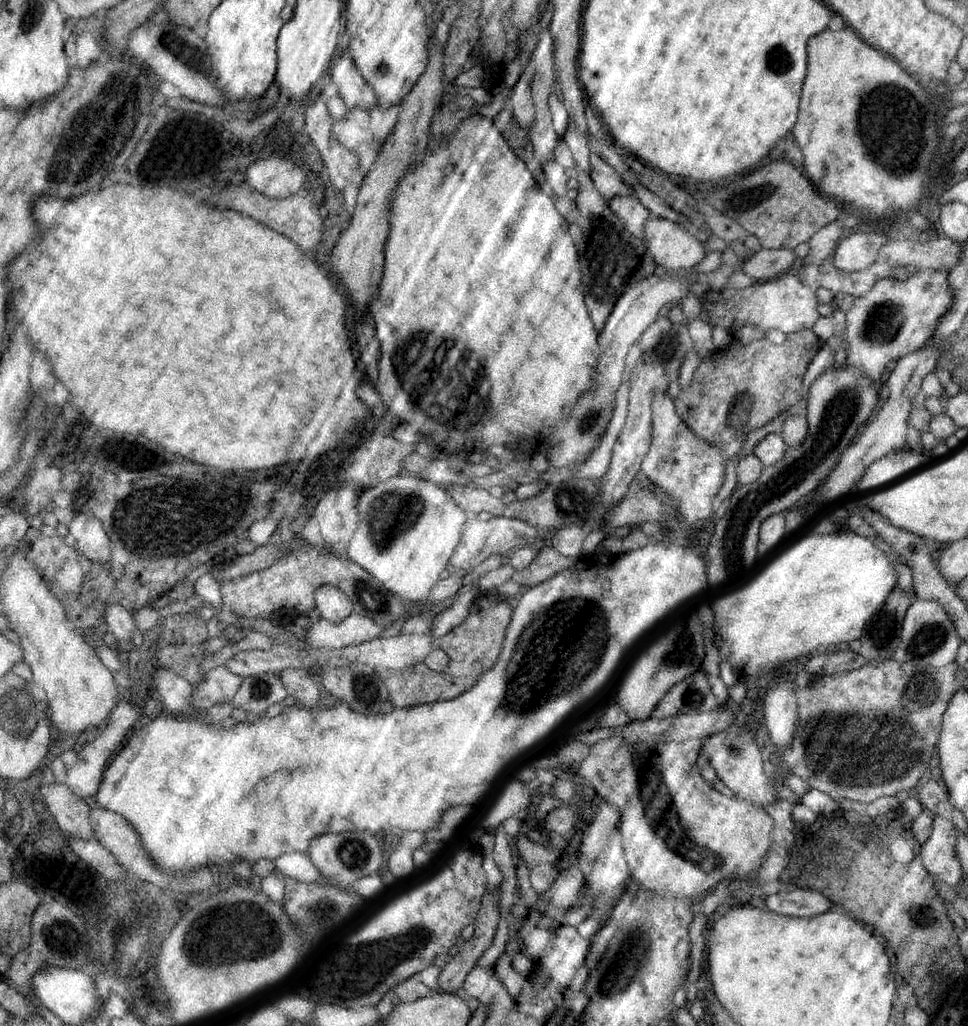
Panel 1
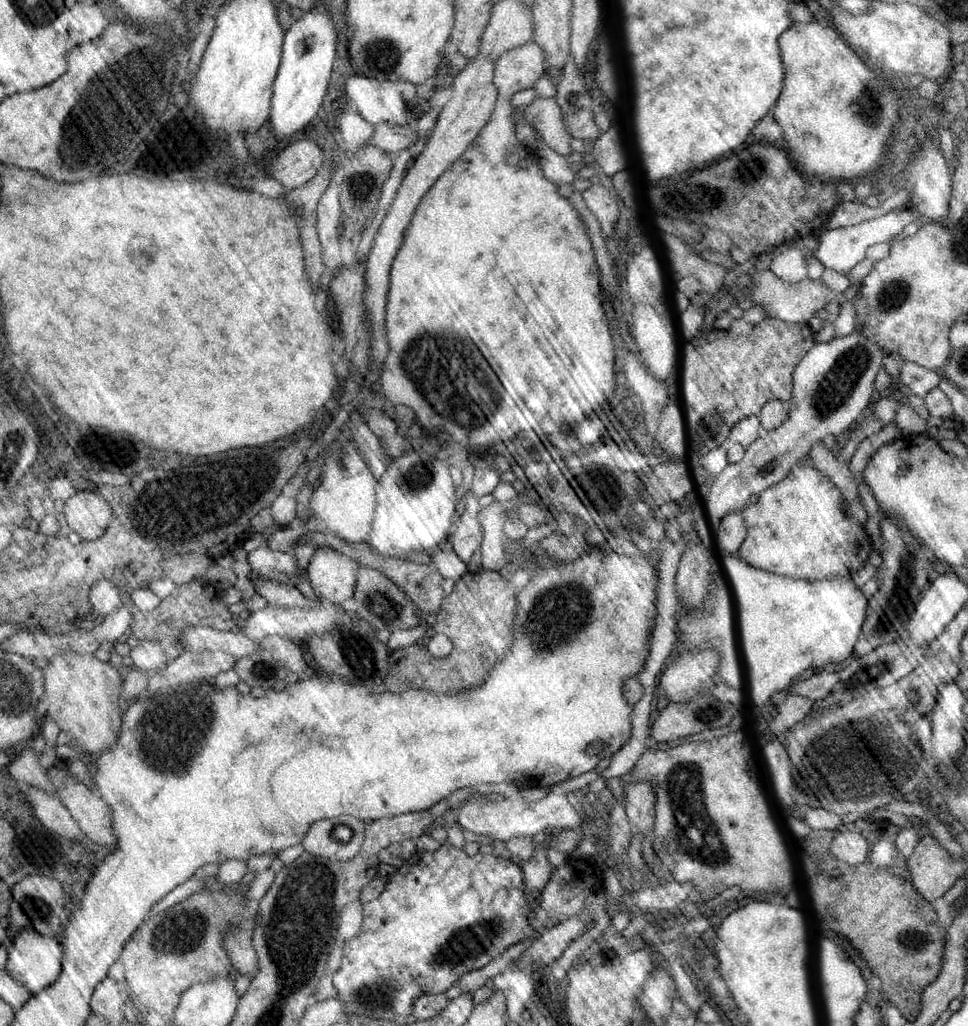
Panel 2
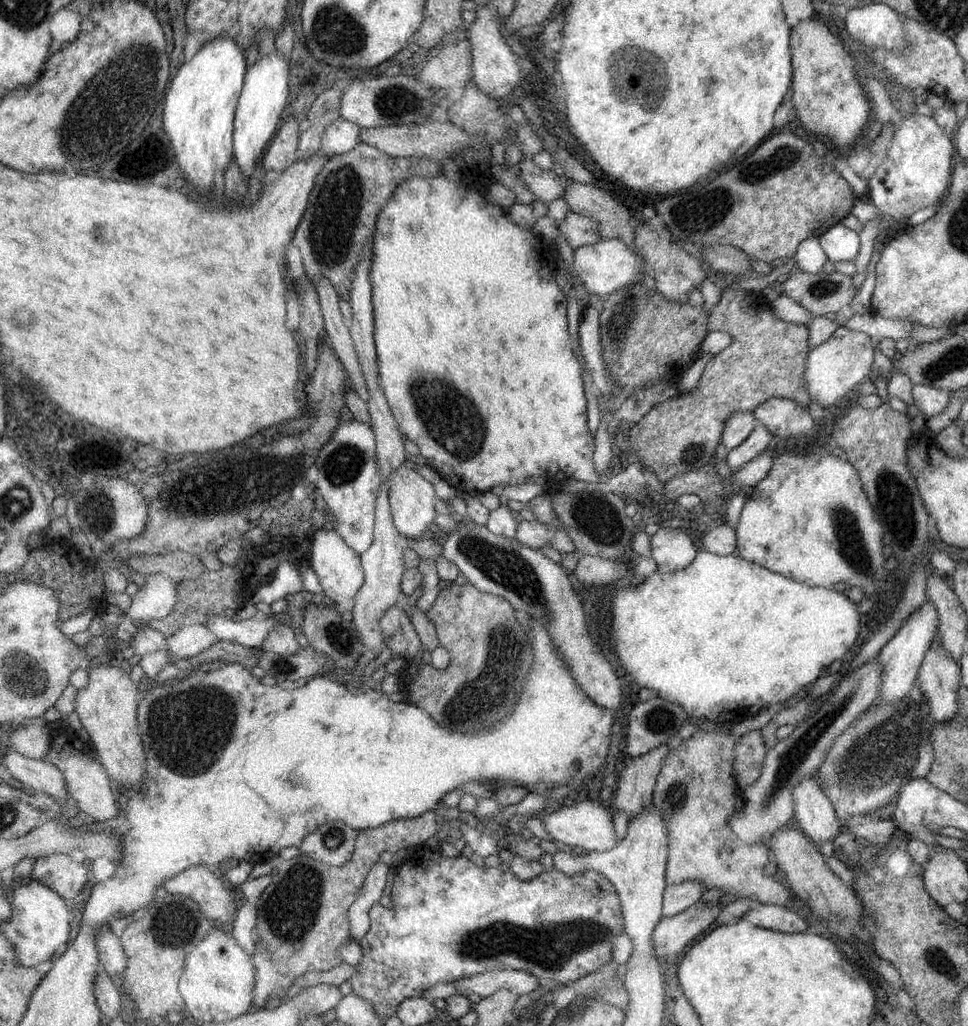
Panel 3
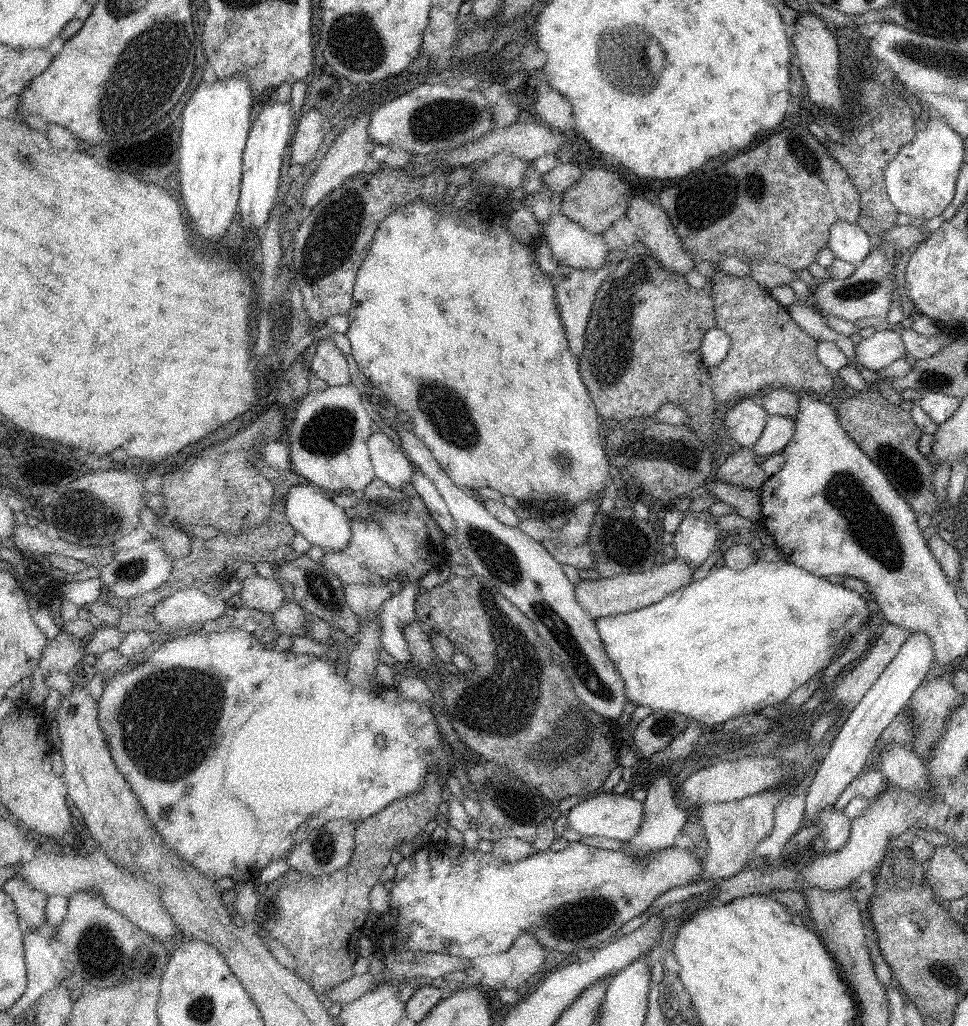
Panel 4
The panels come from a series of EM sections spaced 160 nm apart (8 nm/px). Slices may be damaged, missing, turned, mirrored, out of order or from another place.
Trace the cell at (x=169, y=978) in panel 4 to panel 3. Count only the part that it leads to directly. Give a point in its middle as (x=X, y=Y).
(x=220, y=978)

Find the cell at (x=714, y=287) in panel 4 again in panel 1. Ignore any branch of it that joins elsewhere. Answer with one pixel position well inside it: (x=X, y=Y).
(x=737, y=389)

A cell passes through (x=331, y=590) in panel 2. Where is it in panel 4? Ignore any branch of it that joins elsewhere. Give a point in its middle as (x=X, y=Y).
(x=326, y=524)

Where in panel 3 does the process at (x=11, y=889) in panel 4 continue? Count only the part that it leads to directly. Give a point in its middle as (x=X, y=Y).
(x=67, y=876)

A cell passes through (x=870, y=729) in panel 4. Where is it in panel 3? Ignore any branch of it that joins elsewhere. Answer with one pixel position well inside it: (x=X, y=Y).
(x=900, y=660)

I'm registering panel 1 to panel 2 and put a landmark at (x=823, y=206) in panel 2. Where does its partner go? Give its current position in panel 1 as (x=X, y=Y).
(x=841, y=211)

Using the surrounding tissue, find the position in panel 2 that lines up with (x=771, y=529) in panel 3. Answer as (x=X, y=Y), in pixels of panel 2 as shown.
(x=770, y=534)

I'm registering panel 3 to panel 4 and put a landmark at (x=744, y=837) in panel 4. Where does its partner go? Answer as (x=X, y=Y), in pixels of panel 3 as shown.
(x=738, y=849)

